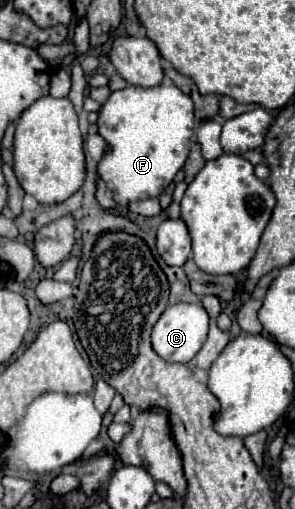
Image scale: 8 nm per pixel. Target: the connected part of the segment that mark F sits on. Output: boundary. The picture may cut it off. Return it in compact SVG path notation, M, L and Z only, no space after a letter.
M174 85L150 89L126 87L112 91L100 109L98 133L110 143L112 151L98 163L98 173L112 191L114 201L128 205L132 201L158 197L186 163L194 131L192 99Z

